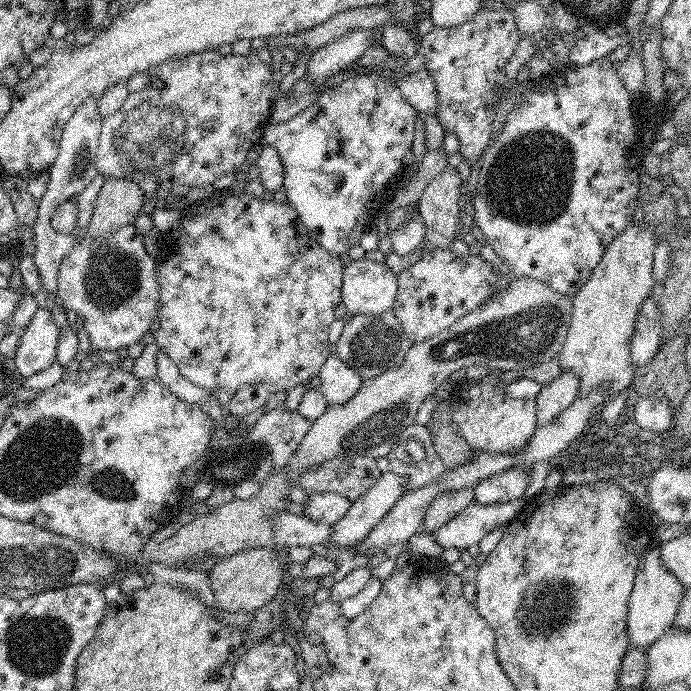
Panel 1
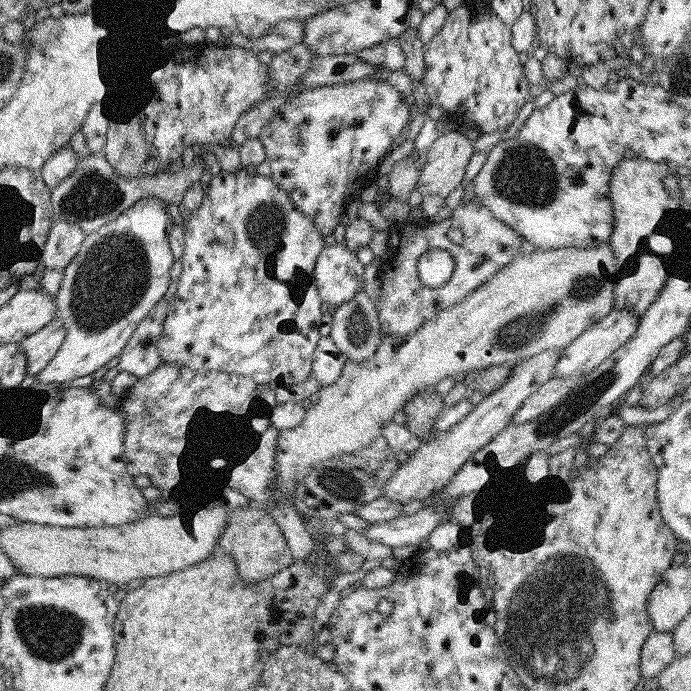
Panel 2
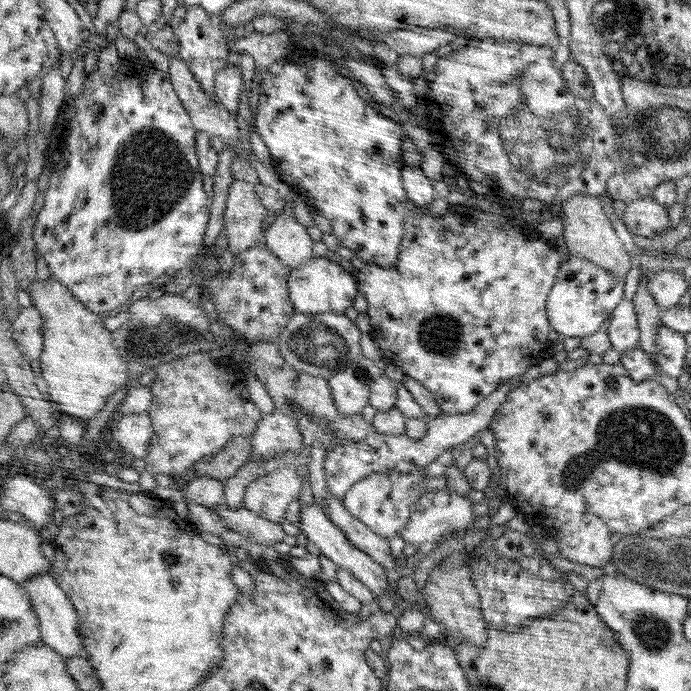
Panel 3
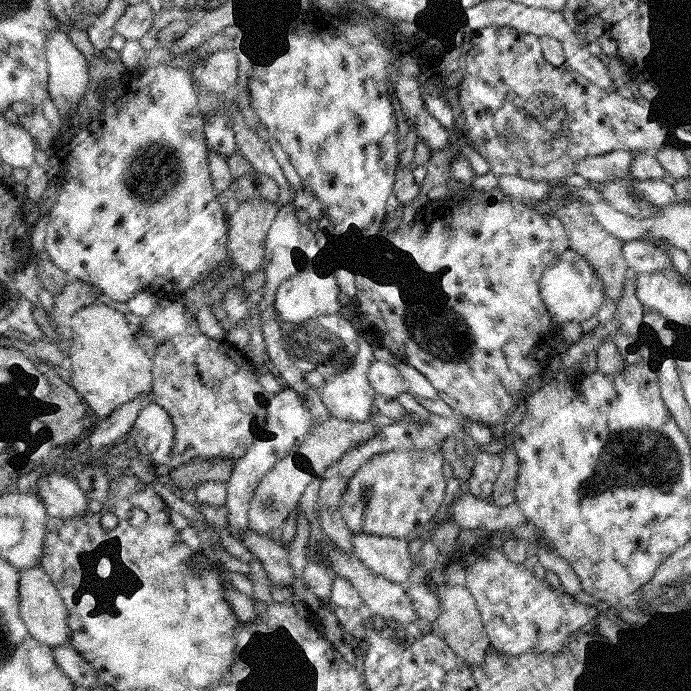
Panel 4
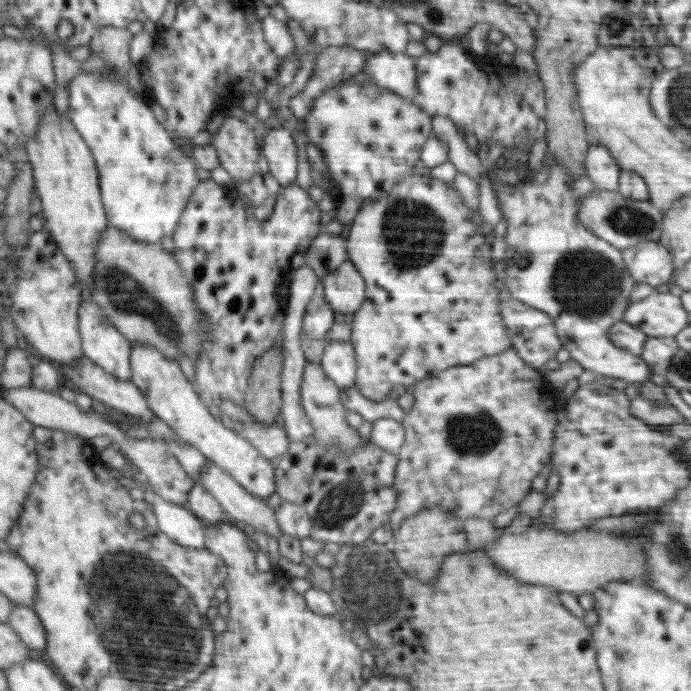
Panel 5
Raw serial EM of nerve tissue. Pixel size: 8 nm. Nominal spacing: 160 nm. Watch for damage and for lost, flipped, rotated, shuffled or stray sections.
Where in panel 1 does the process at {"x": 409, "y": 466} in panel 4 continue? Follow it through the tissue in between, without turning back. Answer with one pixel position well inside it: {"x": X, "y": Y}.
{"x": 330, "y": 509}

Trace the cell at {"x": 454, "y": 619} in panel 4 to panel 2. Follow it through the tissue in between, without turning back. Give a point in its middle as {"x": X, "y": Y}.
{"x": 255, "y": 541}

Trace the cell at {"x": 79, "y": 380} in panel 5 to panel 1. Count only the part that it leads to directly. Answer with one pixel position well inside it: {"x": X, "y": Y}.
{"x": 488, "y": 422}

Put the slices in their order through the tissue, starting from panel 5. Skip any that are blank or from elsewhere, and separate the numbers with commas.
5, 2, 1, 3, 4

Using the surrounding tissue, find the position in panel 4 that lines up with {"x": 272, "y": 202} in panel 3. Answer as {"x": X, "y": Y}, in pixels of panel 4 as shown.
{"x": 279, "y": 195}

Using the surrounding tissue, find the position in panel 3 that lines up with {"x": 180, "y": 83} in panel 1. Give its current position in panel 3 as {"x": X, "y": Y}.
{"x": 512, "y": 83}

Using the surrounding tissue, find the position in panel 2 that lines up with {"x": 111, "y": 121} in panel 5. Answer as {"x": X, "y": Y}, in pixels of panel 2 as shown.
{"x": 574, "y": 141}

